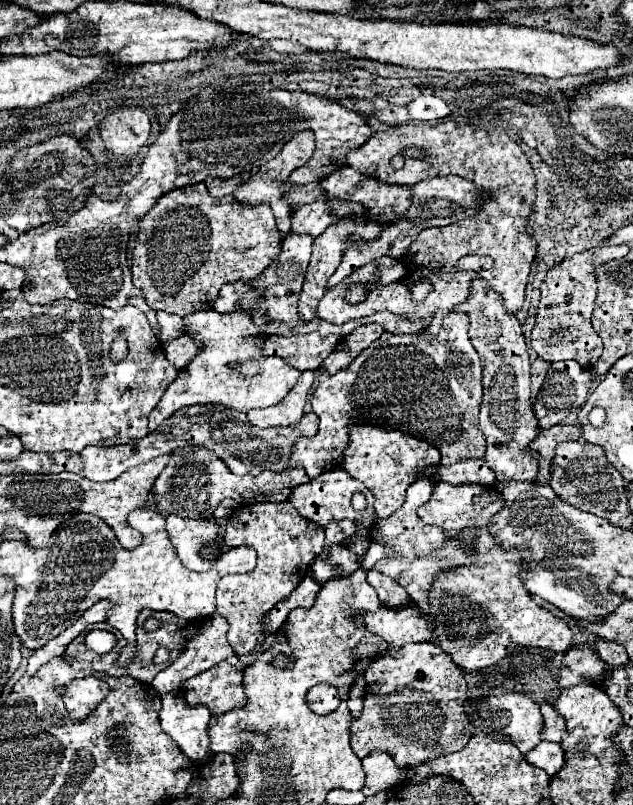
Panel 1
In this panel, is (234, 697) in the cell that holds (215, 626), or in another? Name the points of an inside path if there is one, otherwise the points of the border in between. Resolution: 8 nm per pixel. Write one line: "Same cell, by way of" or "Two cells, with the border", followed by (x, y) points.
Two cells, with the border (180, 691), (182, 683), (186, 679), (191, 679), (198, 673), (207, 671), (223, 660), (228, 660), (236, 669), (243, 672)

